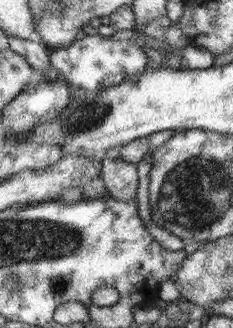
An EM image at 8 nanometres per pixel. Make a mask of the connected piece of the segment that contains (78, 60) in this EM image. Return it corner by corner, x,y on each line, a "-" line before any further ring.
82,35
79,40
69,47
51,51
49,53
51,66
62,73
73,89
84,87
89,94
95,94
110,86
124,82
126,77
144,72
150,59
140,47
130,39
111,39
102,35

